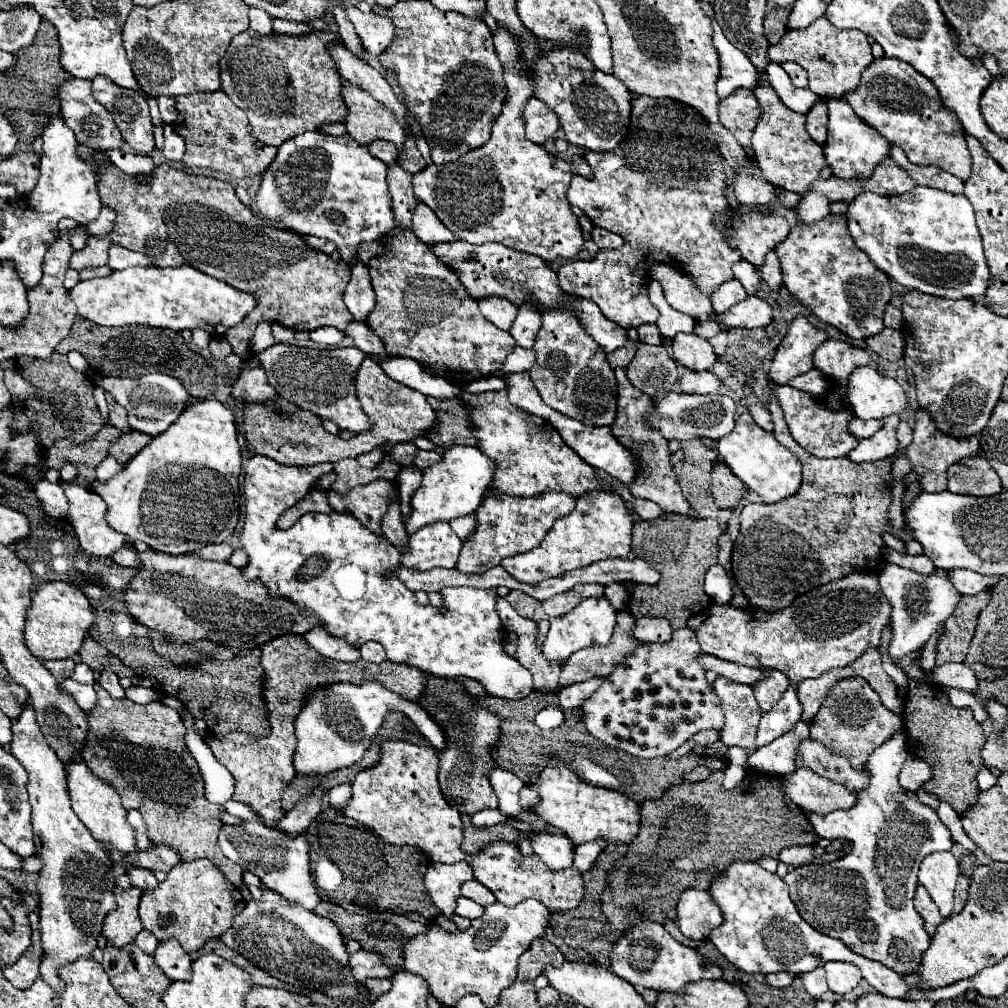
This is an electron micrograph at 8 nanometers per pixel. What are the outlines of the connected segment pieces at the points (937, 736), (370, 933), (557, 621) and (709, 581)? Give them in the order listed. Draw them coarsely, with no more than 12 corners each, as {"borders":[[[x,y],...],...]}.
{"borders":[[[908,679],[902,717],[924,789],[964,813],[986,743],[972,709]],[[320,901],[346,939],[376,949],[392,967],[404,965],[404,945],[428,925],[396,913],[348,913]],[[588,597],[550,617],[542,653],[566,663],[590,645],[608,645],[616,611]],[[720,565],[708,569],[704,591],[716,605],[734,595],[728,573]]]}

